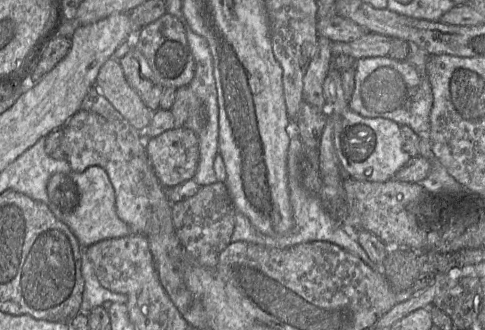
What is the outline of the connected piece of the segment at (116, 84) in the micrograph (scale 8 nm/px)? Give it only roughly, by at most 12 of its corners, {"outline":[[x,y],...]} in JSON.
{"outline":[[110,58],[96,80],[100,93],[138,131],[153,113]]}

